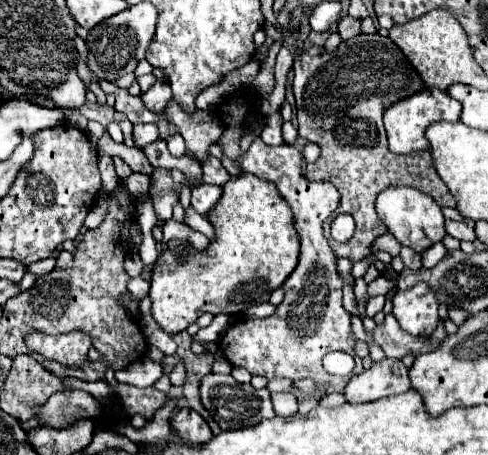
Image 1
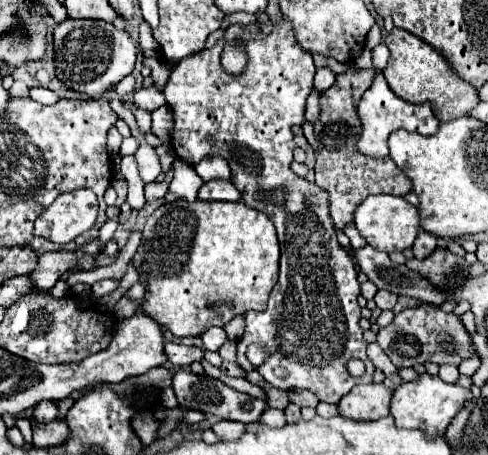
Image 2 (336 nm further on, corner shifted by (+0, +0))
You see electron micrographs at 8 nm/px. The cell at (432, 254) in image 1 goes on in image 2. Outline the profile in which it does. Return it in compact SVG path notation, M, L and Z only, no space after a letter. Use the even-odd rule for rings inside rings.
M420 230L418 238L416 238L414 246L412 246L414 258L418 258L418 260L428 258L436 250L436 246L438 246L438 238L432 236L432 234L428 234L428 232L424 232L424 230Z

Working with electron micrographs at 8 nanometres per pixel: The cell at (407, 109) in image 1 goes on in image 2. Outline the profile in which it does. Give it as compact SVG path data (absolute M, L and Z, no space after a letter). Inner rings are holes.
M382 72L376 74L372 86L364 92L364 96L360 98L356 110L358 110L360 122L362 122L362 134L360 134L360 140L358 140L358 150L366 156L372 156L372 158L388 156L386 140L388 140L390 132L394 132L394 130L404 128L408 132L418 132L418 134L430 136L430 134L436 134L438 126L440 126L440 120L434 116L430 104L410 104L410 102L402 100L400 96L396 96L390 90L390 86L384 80Z

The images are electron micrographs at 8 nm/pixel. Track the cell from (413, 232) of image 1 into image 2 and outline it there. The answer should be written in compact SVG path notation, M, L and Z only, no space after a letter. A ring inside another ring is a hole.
M368 196L354 214L354 224L364 240L376 250L384 252L402 252L412 248L416 234L420 232L420 214L418 208L412 206L404 196Z

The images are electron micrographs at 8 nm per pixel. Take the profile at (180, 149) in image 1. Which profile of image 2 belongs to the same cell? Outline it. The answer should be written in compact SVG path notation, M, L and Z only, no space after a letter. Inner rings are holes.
M140 88L134 92L134 104L146 112L154 112L162 104L166 104L164 94L158 92L156 88Z

